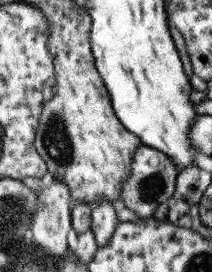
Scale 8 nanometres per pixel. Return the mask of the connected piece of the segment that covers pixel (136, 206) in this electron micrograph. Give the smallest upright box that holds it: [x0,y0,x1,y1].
[120,143,179,219]

